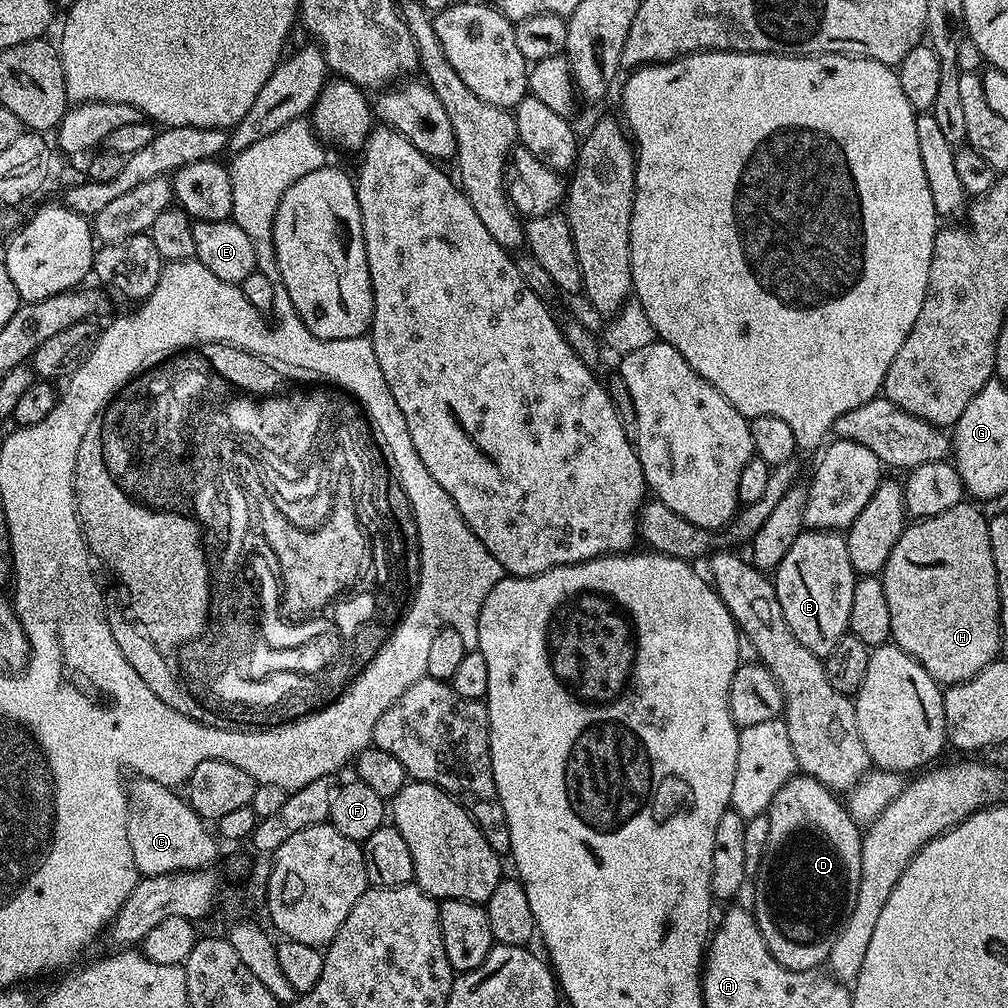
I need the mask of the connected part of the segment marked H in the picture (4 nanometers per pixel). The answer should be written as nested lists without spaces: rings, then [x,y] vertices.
[[[962,502],[942,514],[934,514],[925,520],[916,520],[909,523],[904,533],[898,538],[894,550],[890,550],[890,558],[886,562],[882,573],[884,589],[886,590],[886,606],[890,606],[890,630],[892,631],[891,643],[897,644],[910,658],[917,660],[934,678],[937,684],[947,686],[949,684],[961,684],[974,674],[978,674],[985,666],[992,663],[1001,655],[1000,651],[1000,603],[998,602],[998,578],[994,574],[994,554],[990,554],[990,534],[988,533],[988,522],[985,513],[980,513],[975,508],[975,503]]]

